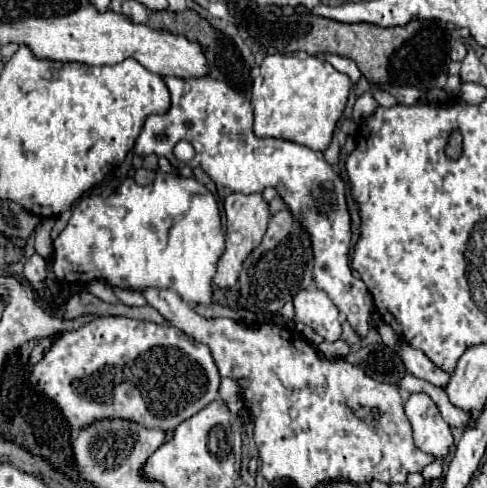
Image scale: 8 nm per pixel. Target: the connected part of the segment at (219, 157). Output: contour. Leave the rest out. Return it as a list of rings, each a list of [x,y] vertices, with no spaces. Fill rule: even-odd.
[[[165,77],[165,83],[171,91],[171,107],[163,115],[151,115],[145,121],[145,127],[135,143],[135,153],[145,157],[157,153],[175,161],[173,147],[177,141],[185,139],[195,147],[195,159],[189,167],[203,167],[207,175],[215,181],[217,193],[221,197],[239,191],[239,193],[261,193],[267,187],[275,187],[285,199],[287,207],[301,217],[301,223],[311,233],[313,241],[313,279],[319,289],[323,289],[337,309],[347,317],[353,329],[365,337],[367,319],[373,307],[373,299],[365,283],[351,273],[349,265],[349,245],[351,245],[351,219],[345,199],[345,183],[339,175],[333,173],[331,165],[315,151],[305,145],[283,141],[283,139],[261,139],[253,133],[253,107],[227,83],[213,77],[201,79],[177,79]],[[157,135],[165,139],[159,141]],[[237,135],[247,135],[249,143],[241,145]]]

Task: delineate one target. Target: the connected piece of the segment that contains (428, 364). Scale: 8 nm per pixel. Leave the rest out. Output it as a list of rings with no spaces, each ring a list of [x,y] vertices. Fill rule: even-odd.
[[[401,341],[397,345],[397,349],[399,349],[401,361],[403,361],[407,373],[421,377],[437,387],[445,387],[445,381],[449,381],[449,375],[445,371],[441,371],[437,365],[433,365],[433,361],[421,349],[417,349],[405,341]]]

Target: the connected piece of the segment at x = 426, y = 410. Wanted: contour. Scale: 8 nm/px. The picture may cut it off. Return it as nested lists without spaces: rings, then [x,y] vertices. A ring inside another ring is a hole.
[[[411,393],[403,405],[413,427],[415,445],[439,459],[445,457],[453,445],[453,435],[431,397],[427,393]]]

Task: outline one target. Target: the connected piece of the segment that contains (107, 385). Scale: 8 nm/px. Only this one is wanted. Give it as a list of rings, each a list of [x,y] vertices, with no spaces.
[[[101,317],[97,321],[91,321],[87,325],[83,325],[81,329],[77,331],[69,331],[69,333],[61,333],[53,347],[45,353],[45,357],[33,367],[31,371],[31,377],[29,381],[33,383],[33,387],[41,389],[51,401],[55,401],[63,415],[67,417],[67,421],[71,423],[71,427],[77,431],[89,423],[93,423],[95,419],[101,419],[101,417],[125,417],[129,421],[137,421],[141,425],[149,425],[149,427],[157,427],[157,429],[165,429],[165,431],[173,431],[179,423],[183,423],[185,419],[189,419],[191,415],[195,415],[197,411],[201,411],[207,403],[211,403],[213,399],[217,399],[219,395],[219,385],[221,385],[221,375],[219,375],[219,369],[215,365],[215,359],[209,351],[207,345],[195,341],[193,337],[185,335],[181,329],[173,327],[173,325],[157,325],[157,323],[151,323],[151,321],[137,321],[137,319],[129,319],[129,317]]]

